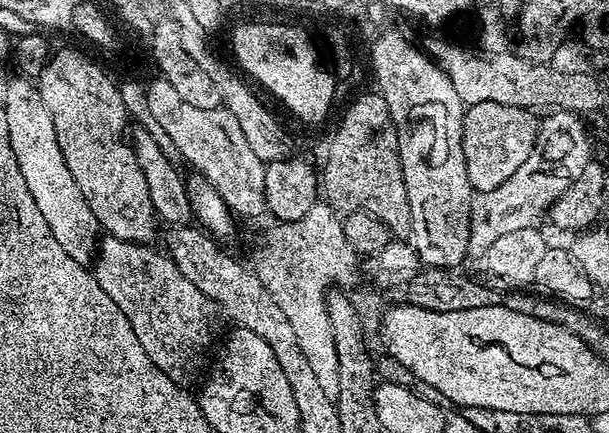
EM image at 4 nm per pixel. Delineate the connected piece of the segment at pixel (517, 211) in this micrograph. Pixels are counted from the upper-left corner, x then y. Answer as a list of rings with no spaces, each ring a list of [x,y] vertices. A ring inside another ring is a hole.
[[[554,109],[553,113],[557,115],[554,118],[552,113],[546,113],[544,118],[551,120],[551,124],[547,126],[541,126],[542,128],[557,128],[556,132],[549,134],[549,136],[543,136],[543,138],[535,138],[533,142],[533,149],[528,156],[522,159],[518,167],[515,168],[514,174],[519,174],[523,168],[527,170],[527,164],[531,162],[537,162],[541,164],[541,168],[531,168],[527,170],[527,180],[523,182],[525,188],[521,192],[521,176],[511,176],[509,179],[503,181],[503,184],[499,184],[494,191],[487,191],[485,193],[478,193],[476,197],[472,199],[469,207],[469,249],[473,252],[483,252],[491,244],[491,240],[495,240],[498,236],[503,236],[506,232],[515,232],[518,228],[531,228],[532,226],[540,227],[541,217],[546,217],[547,211],[552,207],[553,203],[558,201],[562,197],[561,194],[565,188],[569,188],[570,184],[574,181],[572,176],[563,176],[561,172],[549,172],[545,162],[547,162],[547,156],[541,152],[541,144],[545,144],[547,140],[557,140],[559,138],[559,122],[565,122],[565,136],[561,138],[561,150],[567,150],[569,144],[589,144],[589,138],[585,133],[585,126],[580,122],[582,120],[576,113],[569,110]],[[513,182],[517,182],[517,194],[513,194],[513,190],[509,190],[509,186],[513,186]]]

